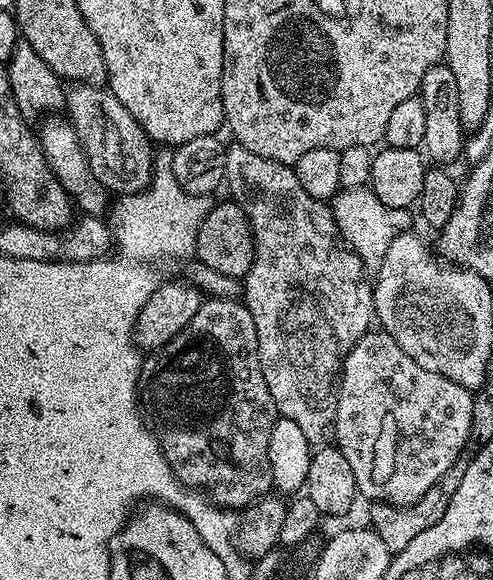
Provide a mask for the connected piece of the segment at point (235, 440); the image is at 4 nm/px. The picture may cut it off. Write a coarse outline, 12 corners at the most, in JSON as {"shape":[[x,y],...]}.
{"shape":[[206,297],[144,359],[171,472],[234,512],[270,497],[279,415],[244,301]]}

